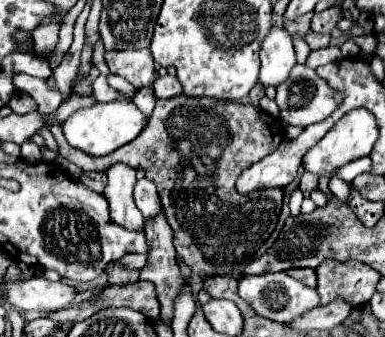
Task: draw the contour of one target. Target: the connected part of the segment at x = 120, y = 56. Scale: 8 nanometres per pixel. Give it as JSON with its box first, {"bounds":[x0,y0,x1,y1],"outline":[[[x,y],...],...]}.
{"bounds":[105,49,153,89],"outline":[[[149,49],[105,51],[105,59],[107,59],[111,73],[121,75],[137,89],[153,81],[153,55]]]}

